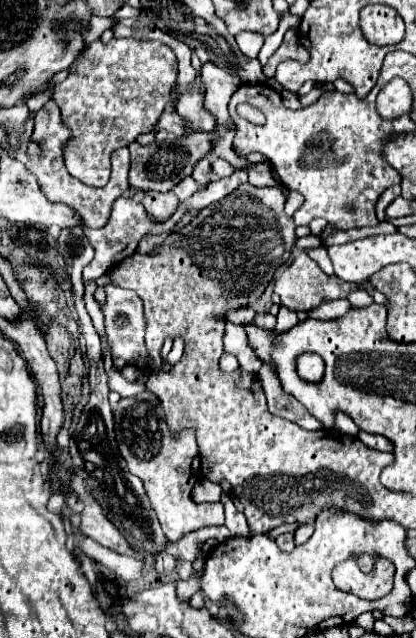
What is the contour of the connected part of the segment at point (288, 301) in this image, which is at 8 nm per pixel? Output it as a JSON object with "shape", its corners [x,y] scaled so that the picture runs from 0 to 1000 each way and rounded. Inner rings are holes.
{"shape":[[[721,397],[716,406],[707,406],[697,417],[661,439],[659,458],[673,462],[673,472],[683,481],[702,487],[745,487],[779,472],[803,472],[803,469],[827,469],[846,456],[861,456],[856,444],[832,444],[817,440],[808,431],[784,431],[760,409],[750,409],[736,397]]]}

